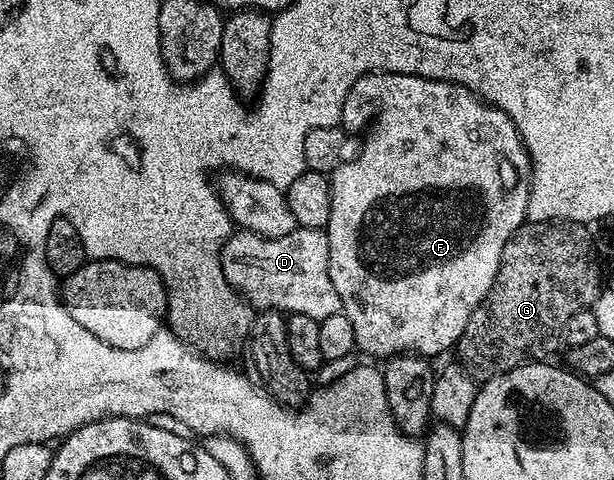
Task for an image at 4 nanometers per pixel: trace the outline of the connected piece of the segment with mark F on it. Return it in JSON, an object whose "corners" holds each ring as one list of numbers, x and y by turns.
{"corners":[[372,72,361,76,353,88,349,88,347,99,343,105,342,125,363,126,366,122,375,123,363,142,363,151,355,159,344,160,331,171,331,207,329,208,329,224,325,228,329,240,329,280,337,288,337,296,341,296,342,313,349,316,355,333,355,345,364,350,371,358,388,360,399,354,432,356,456,345,459,337,465,332,465,324,469,324,469,316,485,300,489,288,495,283,495,277,501,264,501,252,505,252,505,244,528,221,527,205,531,195,531,158,523,144,523,137,517,132,513,120,503,110,484,102,478,94,458,86,455,82,442,82,432,78,422,78,416,74,388,74]]}

